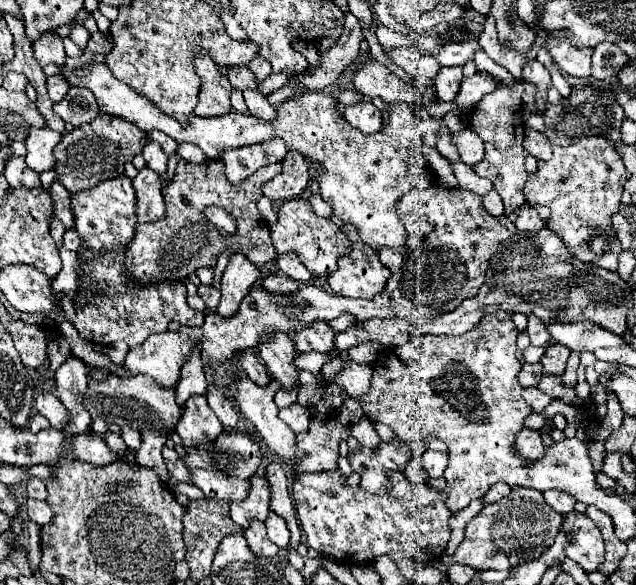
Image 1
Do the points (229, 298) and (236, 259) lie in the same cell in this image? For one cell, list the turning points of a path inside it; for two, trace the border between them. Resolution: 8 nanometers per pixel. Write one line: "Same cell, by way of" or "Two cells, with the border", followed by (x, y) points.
Same cell, by way of (228, 297)

